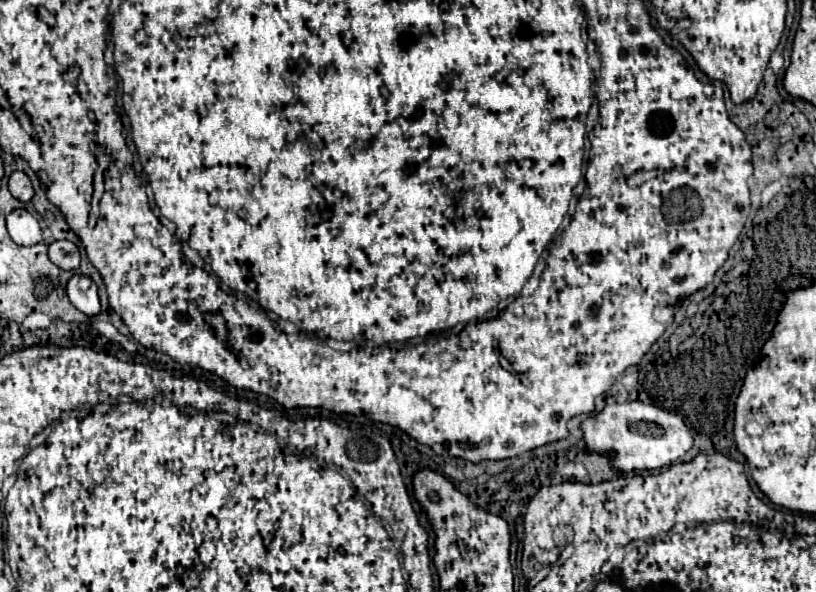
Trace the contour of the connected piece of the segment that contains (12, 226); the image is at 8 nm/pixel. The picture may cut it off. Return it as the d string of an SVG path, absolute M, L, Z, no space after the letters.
M18 208L12 214L8 214L6 224L8 224L8 232L10 232L12 240L20 246L32 246L32 244L38 244L44 240L38 218L32 216L24 208Z

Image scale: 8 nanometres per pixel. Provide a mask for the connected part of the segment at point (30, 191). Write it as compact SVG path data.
M12 172L12 176L10 176L10 192L20 202L30 202L30 198L34 196L34 188L32 188L30 178L24 172Z

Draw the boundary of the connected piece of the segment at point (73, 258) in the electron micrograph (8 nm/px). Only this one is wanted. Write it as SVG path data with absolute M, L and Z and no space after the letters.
M56 240L50 244L50 260L62 270L76 270L80 266L78 246L68 240Z

